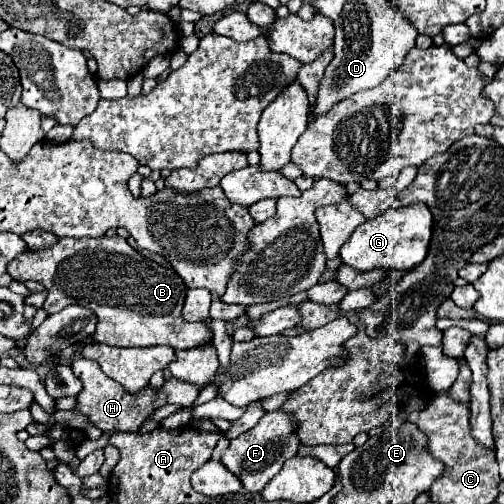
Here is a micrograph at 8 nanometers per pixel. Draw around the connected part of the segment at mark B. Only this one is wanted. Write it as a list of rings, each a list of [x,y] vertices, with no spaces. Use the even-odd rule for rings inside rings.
[[[120,235],[114,237],[62,237],[54,247],[50,249],[38,249],[38,251],[26,251],[18,255],[10,265],[8,273],[16,281],[40,281],[48,289],[48,297],[44,301],[44,309],[48,313],[56,313],[64,309],[66,305],[82,305],[96,313],[98,327],[94,331],[94,339],[98,343],[116,345],[116,347],[150,347],[150,345],[168,345],[174,349],[192,349],[192,347],[204,347],[212,341],[212,331],[206,323],[188,323],[180,315],[180,305],[184,305],[186,299],[186,285],[178,277],[178,273],[170,267],[158,265],[156,261],[140,255],[136,249],[128,245],[128,241]]]

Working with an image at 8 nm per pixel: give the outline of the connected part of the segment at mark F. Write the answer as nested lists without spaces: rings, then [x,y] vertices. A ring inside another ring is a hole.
[[[280,409],[264,413],[256,427],[238,435],[230,441],[230,447],[222,455],[222,463],[242,481],[244,489],[250,493],[260,493],[264,485],[282,469],[284,461],[298,453],[300,441],[296,439],[296,419],[284,415]]]

